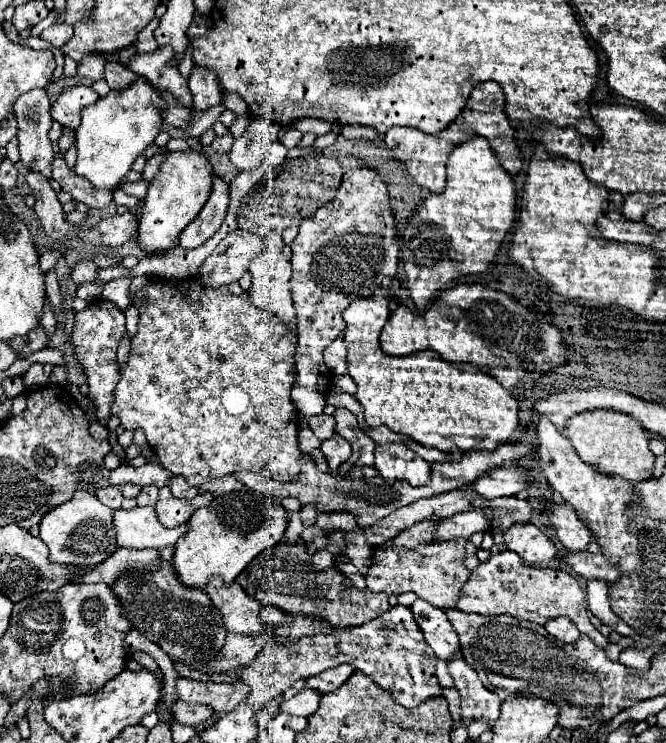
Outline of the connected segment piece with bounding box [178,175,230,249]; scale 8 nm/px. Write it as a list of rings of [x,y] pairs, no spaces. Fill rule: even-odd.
[[[214,175],[210,199],[204,203],[202,213],[180,233],[178,245],[184,249],[196,249],[204,245],[222,225],[230,201],[230,187],[224,179]]]

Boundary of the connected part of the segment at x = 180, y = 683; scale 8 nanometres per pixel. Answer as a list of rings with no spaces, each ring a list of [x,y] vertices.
[[[180,677],[176,681],[176,693],[182,701],[188,703],[204,703],[214,707],[218,713],[228,713],[234,709],[244,695],[248,693],[248,687],[238,681],[238,683],[200,683],[200,681],[190,681]]]

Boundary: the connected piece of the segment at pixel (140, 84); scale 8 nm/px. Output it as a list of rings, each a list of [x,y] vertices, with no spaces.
[[[140,77],[132,87],[124,91],[110,91],[94,105],[82,111],[82,123],[76,129],[76,165],[74,173],[88,179],[94,189],[114,189],[120,179],[132,169],[138,155],[156,139],[162,127],[160,107],[164,101],[158,93]]]

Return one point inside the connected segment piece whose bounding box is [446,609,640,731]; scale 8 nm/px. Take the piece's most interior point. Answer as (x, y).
(515, 658)

